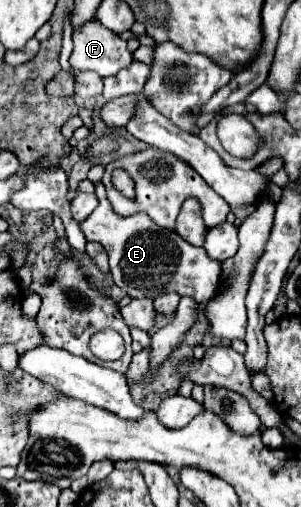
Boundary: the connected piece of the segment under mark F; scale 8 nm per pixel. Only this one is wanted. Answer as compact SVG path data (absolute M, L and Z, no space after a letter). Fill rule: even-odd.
M98 20L82 24L74 32L72 40L74 50L70 56L70 66L76 72L92 70L106 78L118 74L134 62L132 54L126 50L126 40L106 30Z

